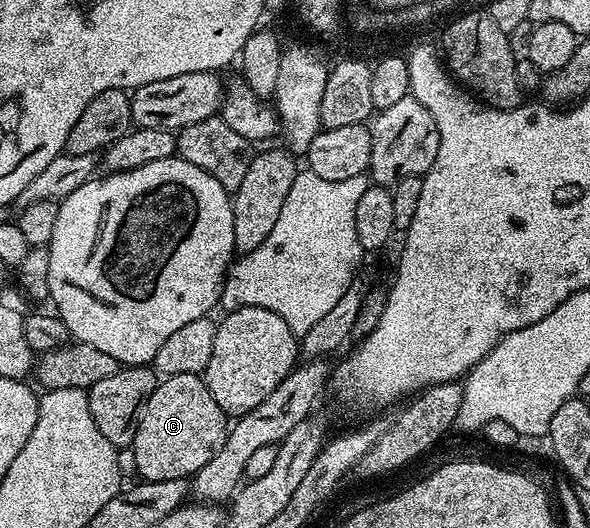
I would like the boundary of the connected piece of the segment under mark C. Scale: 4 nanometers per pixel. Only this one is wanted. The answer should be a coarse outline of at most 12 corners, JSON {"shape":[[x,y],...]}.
{"shape":[[165,376],[130,446],[146,481],[191,479],[226,443],[203,376]]}

